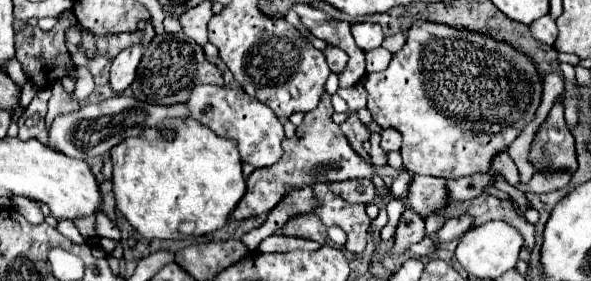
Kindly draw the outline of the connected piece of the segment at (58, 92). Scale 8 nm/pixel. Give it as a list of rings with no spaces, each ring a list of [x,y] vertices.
[[[56,82],[52,86],[52,98],[48,102],[48,114],[46,114],[46,126],[50,128],[50,124],[54,122],[56,116],[60,114],[70,114],[70,112],[76,112],[80,108],[78,102],[70,100],[70,94],[62,90],[62,86]]]

